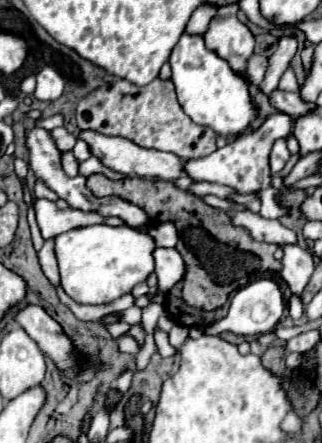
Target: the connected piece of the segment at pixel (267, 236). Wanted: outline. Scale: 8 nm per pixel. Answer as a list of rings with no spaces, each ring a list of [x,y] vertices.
[[[239,211],[233,215],[233,223],[245,227],[253,239],[265,241],[265,243],[275,243],[275,245],[295,245],[297,243],[297,233],[283,227],[279,221],[263,219],[251,211]]]

